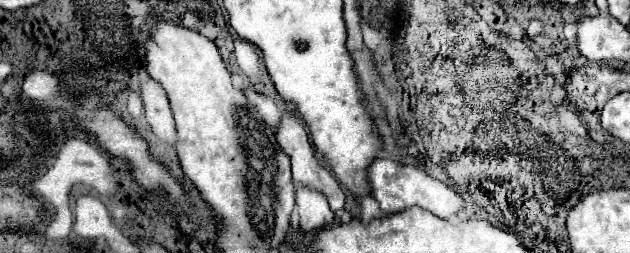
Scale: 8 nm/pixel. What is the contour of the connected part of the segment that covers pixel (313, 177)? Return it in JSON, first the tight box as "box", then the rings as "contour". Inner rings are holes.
{"box":[276,110,344,212],"contour":[[[288,110],[288,112],[282,116],[280,128],[278,128],[278,132],[276,132],[276,140],[278,140],[280,148],[282,148],[282,150],[290,156],[290,160],[292,160],[292,180],[298,182],[298,184],[304,184],[304,186],[308,186],[308,188],[312,188],[312,190],[316,190],[316,192],[322,192],[322,194],[328,198],[332,212],[340,210],[340,208],[344,206],[344,192],[342,192],[338,180],[336,180],[336,178],[324,168],[324,164],[318,160],[314,148],[312,148],[310,142],[308,142],[308,134],[306,134],[306,130],[304,130],[304,124],[300,122],[300,118],[298,118],[292,110]]]}

